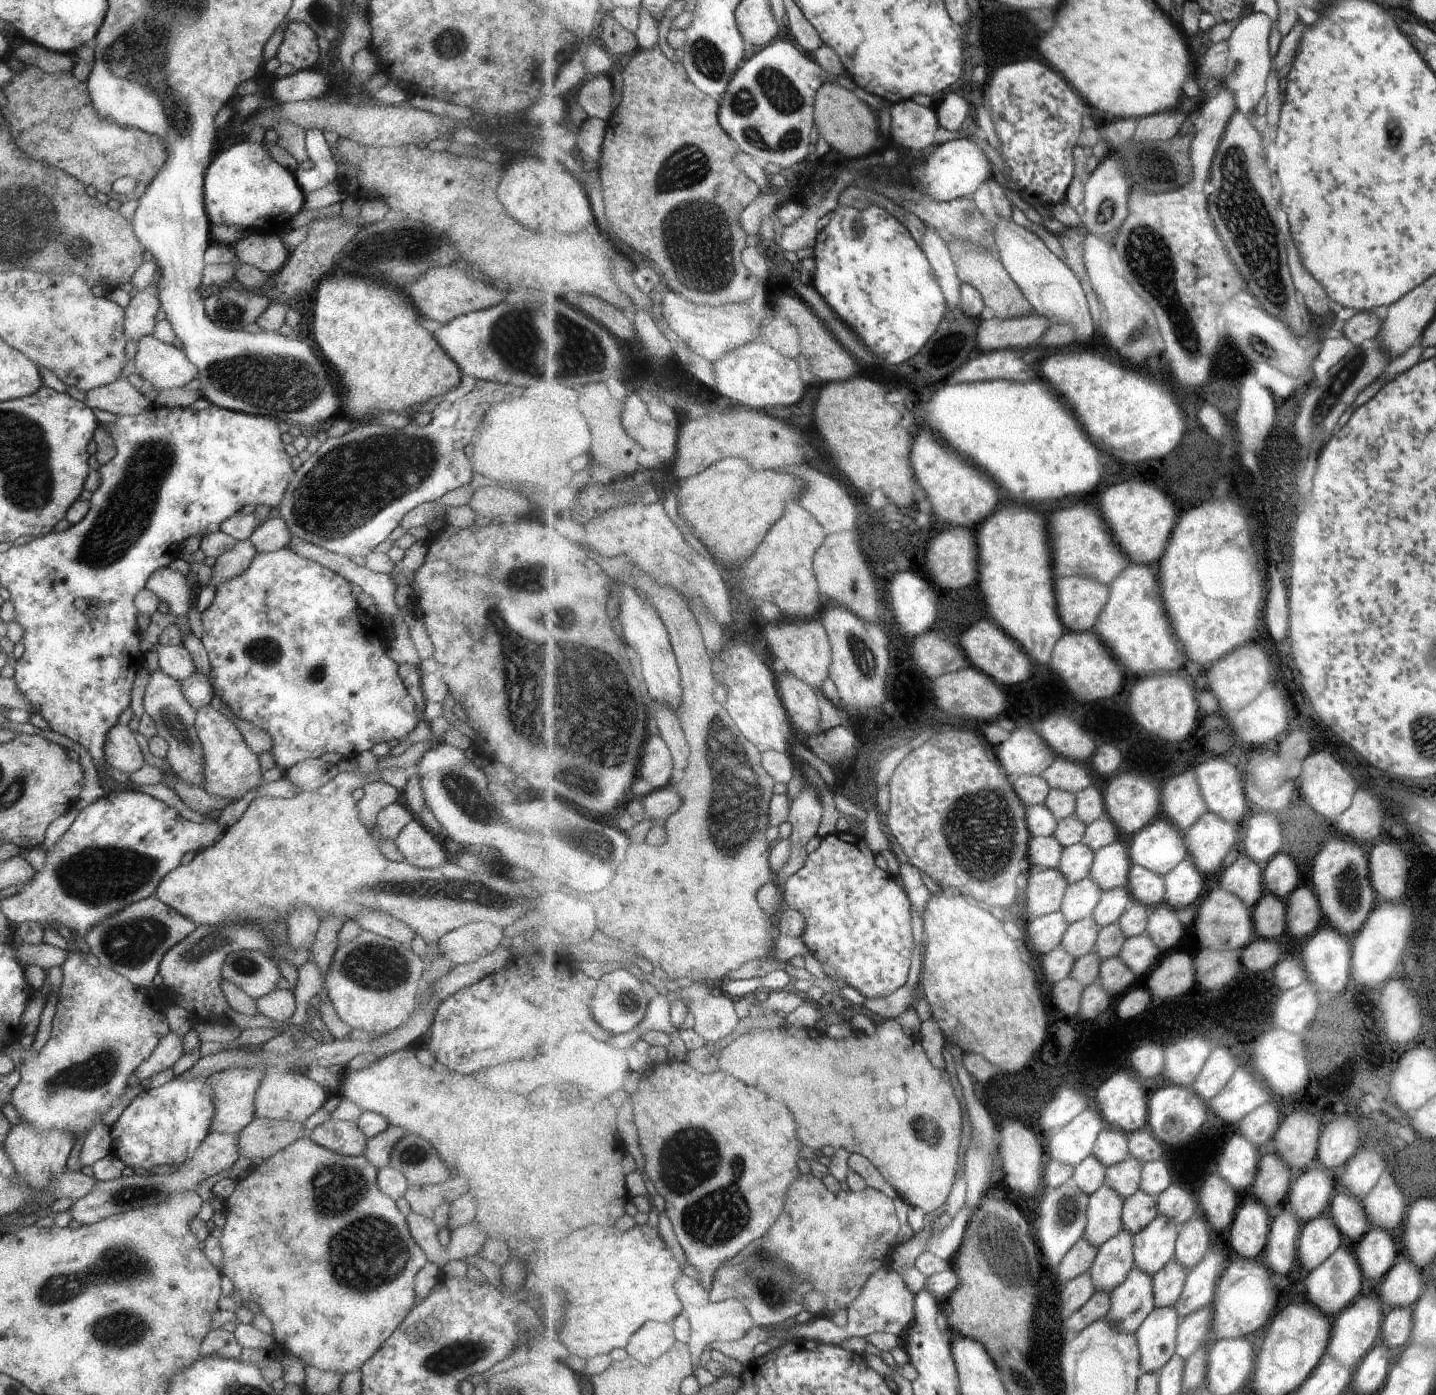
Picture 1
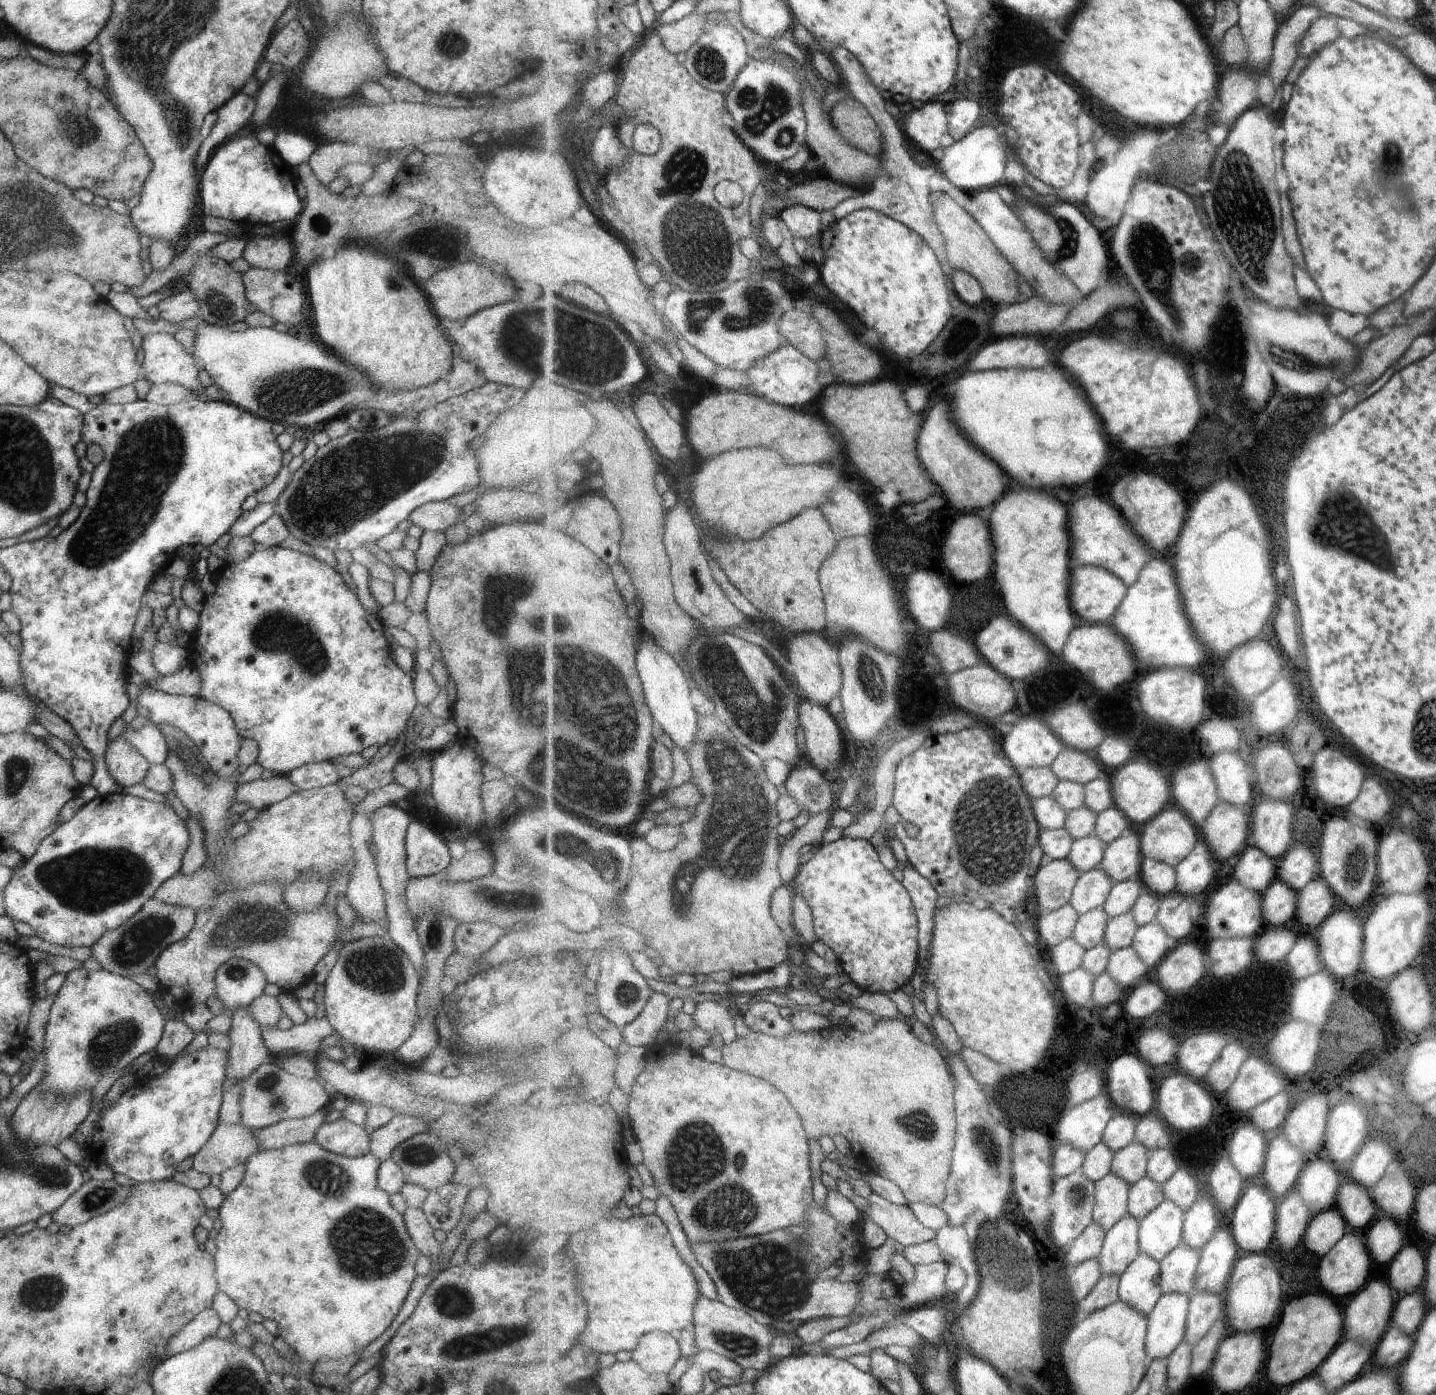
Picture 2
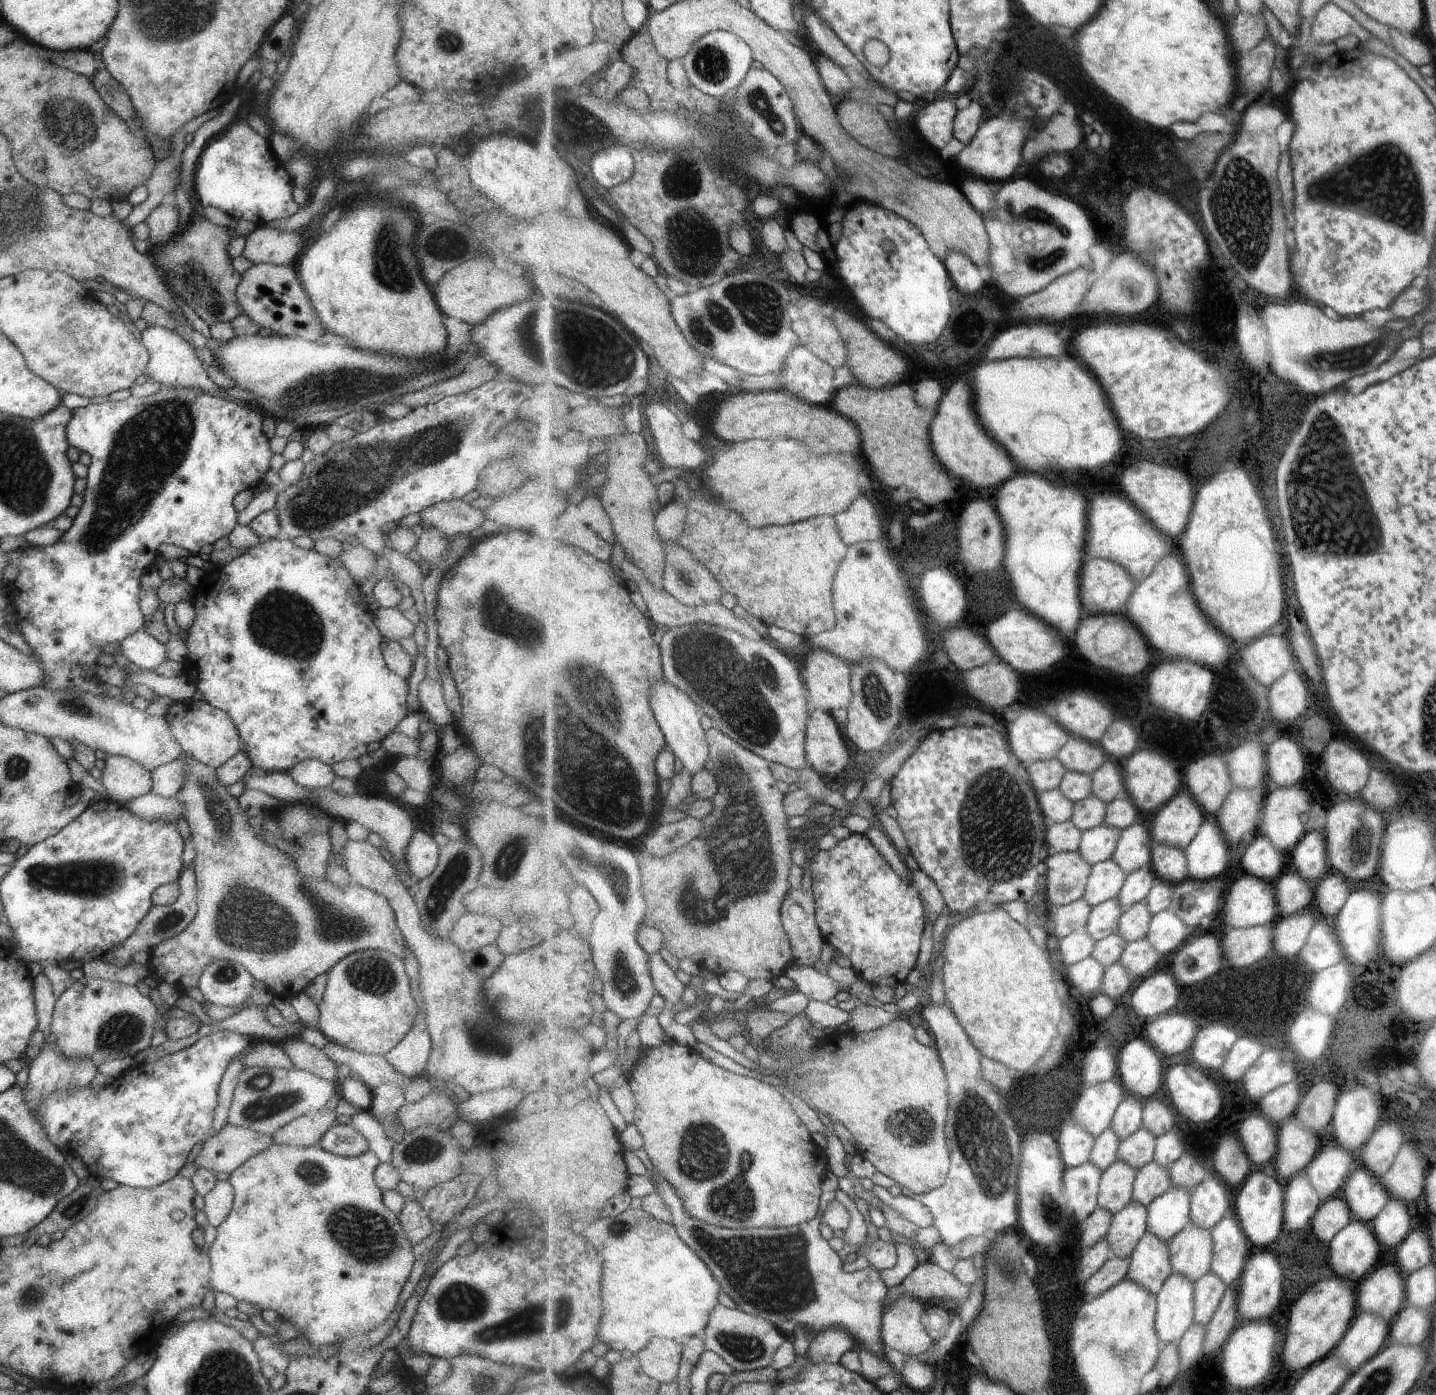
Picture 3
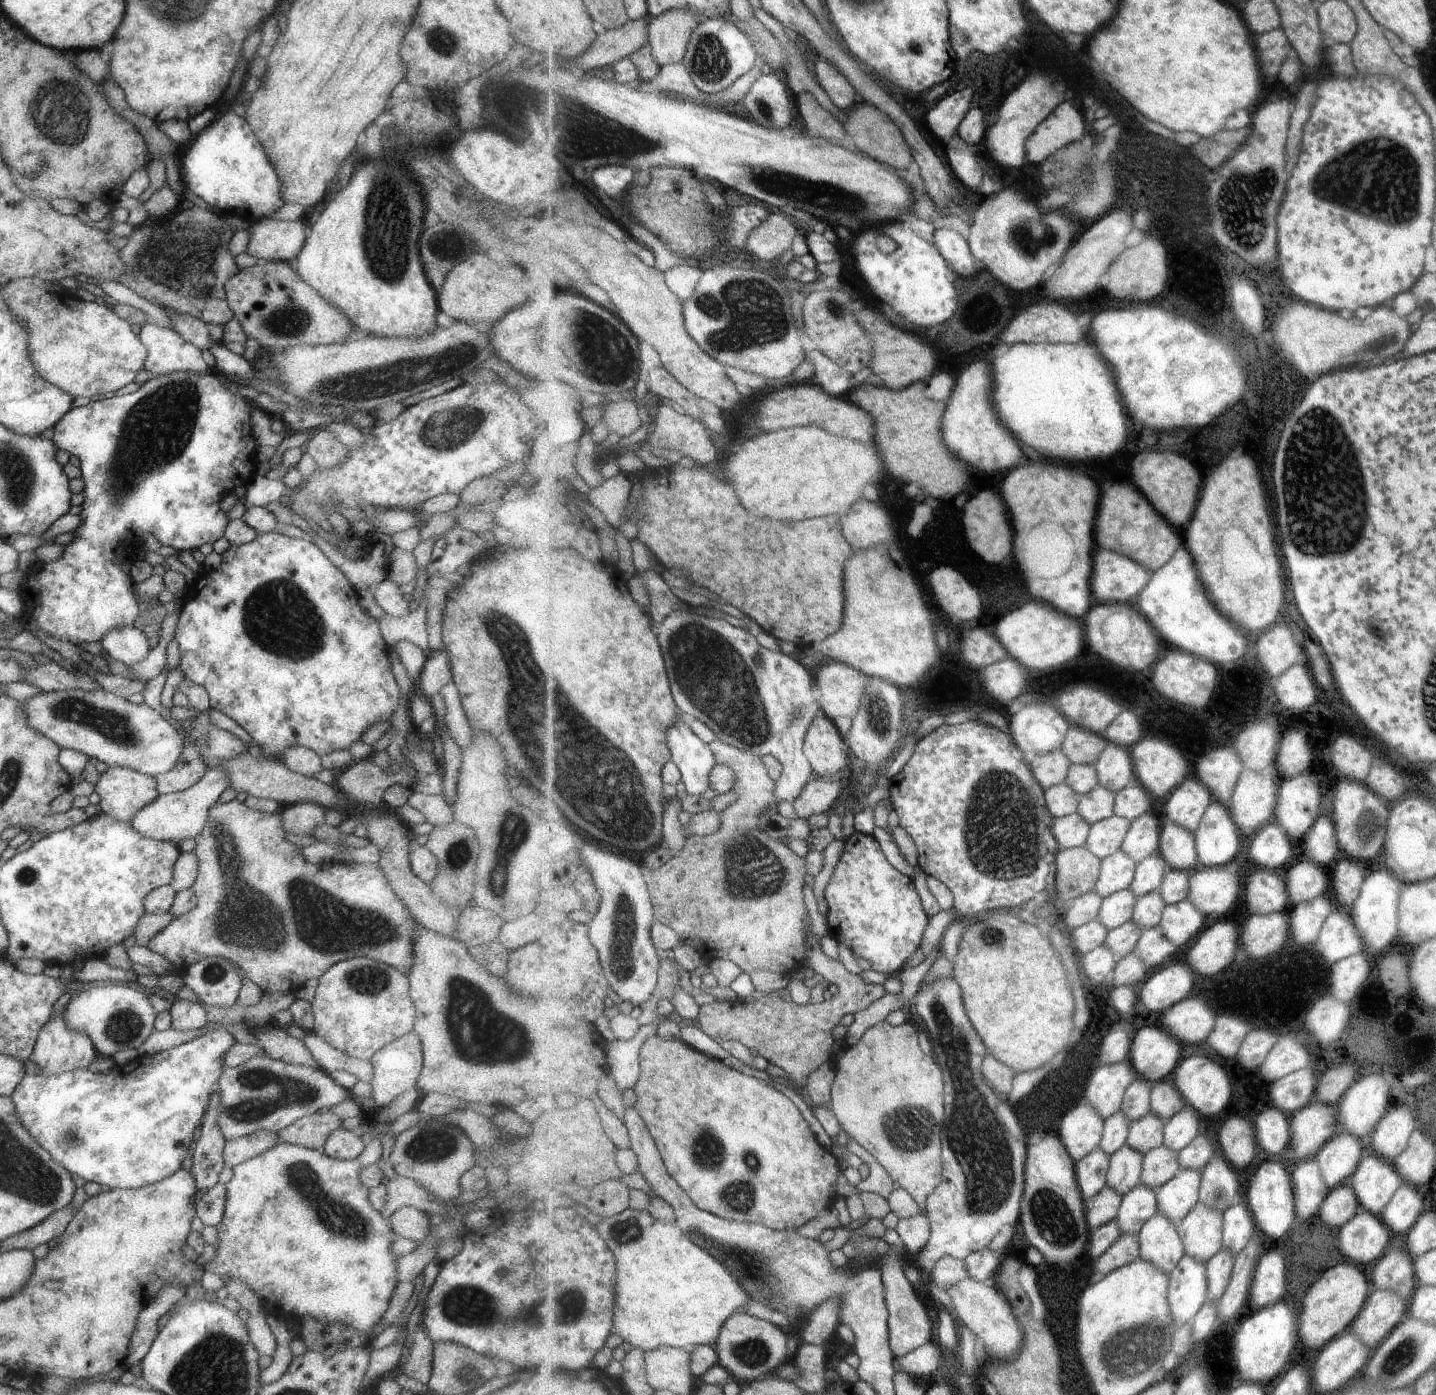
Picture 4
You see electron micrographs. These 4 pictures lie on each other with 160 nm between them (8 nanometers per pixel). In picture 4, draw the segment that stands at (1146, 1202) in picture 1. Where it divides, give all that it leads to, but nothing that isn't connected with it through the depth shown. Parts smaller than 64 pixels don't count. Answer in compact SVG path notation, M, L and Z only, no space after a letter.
M1162 1145L1145 1154L1141 1183L1147 1184L1149 1188L1157 1189L1171 1182L1181 1172L1183 1170L1179 1162L1179 1152Z

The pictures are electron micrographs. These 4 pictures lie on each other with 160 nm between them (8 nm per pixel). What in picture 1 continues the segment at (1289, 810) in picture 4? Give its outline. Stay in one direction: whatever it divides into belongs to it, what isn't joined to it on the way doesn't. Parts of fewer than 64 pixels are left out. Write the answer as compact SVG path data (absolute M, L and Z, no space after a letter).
M1259 814L1249 820L1245 836L1245 853L1260 864L1266 865L1281 852L1285 836L1279 820L1273 814Z

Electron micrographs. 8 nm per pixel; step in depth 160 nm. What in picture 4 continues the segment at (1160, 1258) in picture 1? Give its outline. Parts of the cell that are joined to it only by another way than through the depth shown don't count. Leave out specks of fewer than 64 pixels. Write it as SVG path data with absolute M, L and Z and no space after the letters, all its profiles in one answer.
M1185 1168L1171 1182L1155 1189L1158 1196L1159 1213L1179 1224L1200 1202L1202 1171Z

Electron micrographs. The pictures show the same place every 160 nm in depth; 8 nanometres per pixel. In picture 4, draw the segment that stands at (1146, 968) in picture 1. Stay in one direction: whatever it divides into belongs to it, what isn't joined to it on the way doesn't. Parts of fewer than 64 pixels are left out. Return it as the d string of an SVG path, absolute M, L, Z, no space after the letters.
M1186 899L1178 904L1167 905L1160 928L1173 944L1180 947L1202 933L1209 923L1206 913Z

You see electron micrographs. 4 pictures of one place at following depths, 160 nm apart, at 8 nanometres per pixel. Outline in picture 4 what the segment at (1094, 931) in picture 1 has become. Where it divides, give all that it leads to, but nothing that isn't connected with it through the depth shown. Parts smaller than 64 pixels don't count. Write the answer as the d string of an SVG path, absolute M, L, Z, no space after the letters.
M1131 888L1115 892L1105 898L1098 920L1101 920L1109 931L1132 922L1138 902L1139 896Z

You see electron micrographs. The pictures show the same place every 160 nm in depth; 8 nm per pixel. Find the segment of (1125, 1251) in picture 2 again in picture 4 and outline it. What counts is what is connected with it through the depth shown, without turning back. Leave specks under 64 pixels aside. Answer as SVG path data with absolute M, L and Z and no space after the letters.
M1147 1184L1135 1186L1123 1197L1117 1224L1121 1234L1140 1234L1143 1226L1159 1213L1158 1196Z

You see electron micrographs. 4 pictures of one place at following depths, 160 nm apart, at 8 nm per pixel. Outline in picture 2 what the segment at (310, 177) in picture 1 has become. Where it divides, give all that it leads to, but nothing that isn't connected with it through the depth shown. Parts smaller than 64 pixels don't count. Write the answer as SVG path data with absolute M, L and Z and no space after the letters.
M281 130L275 132L275 138L270 147L279 158L294 168L307 162L309 155L315 150L313 140L309 140L305 134L287 133Z

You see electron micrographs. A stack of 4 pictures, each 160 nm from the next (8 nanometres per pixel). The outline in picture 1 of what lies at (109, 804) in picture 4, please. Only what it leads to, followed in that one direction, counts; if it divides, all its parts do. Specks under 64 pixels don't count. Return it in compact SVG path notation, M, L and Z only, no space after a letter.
M116 723L107 732L103 753L105 763L113 770L119 770L123 774L129 775L145 764L141 748L127 725Z

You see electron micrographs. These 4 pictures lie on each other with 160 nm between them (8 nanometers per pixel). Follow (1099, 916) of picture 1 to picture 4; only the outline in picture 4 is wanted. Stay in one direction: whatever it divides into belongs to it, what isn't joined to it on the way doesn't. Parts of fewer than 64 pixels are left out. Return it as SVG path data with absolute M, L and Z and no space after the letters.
M1155 852L1138 864L1135 880L1130 887L1131 890L1139 897L1161 890L1169 869L1163 854Z

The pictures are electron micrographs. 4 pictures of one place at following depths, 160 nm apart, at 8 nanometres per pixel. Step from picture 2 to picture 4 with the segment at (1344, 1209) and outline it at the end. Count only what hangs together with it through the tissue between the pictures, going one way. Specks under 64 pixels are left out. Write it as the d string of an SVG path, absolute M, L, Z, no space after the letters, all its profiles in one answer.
M1367 1156L1355 1168L1348 1185L1366 1212L1380 1215L1403 1183L1399 1172L1382 1157Z

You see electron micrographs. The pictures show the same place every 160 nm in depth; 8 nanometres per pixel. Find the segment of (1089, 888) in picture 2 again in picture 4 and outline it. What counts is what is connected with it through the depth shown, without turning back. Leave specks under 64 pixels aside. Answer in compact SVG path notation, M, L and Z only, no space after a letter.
M1121 849L1116 854L1102 860L1102 872L1095 891L1103 898L1128 890L1135 880L1138 863Z

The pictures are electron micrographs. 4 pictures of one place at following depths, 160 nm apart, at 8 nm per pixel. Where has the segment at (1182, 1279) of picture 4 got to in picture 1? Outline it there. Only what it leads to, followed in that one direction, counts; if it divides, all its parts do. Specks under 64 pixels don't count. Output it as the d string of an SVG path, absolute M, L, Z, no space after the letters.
M1176 1306L1155 1308L1136 1333L1144 1373L1161 1372L1176 1354L1178 1330L1182 1323Z

